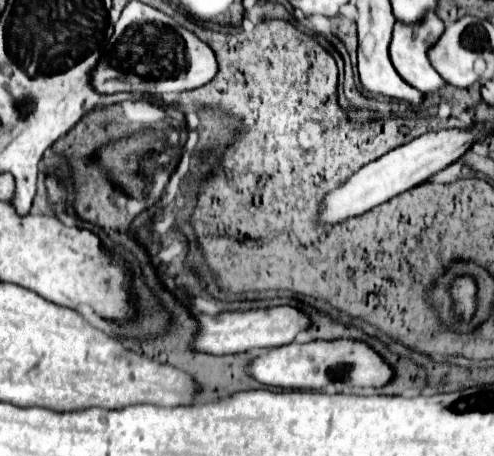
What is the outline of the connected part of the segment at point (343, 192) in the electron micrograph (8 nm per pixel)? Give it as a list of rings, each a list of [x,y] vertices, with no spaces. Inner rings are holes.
[[[454,128],[454,130],[438,130],[438,132],[418,136],[412,142],[390,150],[382,158],[378,158],[378,160],[362,166],[358,172],[354,172],[342,186],[326,192],[318,206],[316,222],[320,226],[328,226],[328,224],[332,226],[332,224],[340,224],[348,218],[354,218],[354,216],[360,216],[360,214],[372,210],[374,206],[398,196],[400,192],[406,192],[414,186],[426,182],[430,176],[434,176],[436,172],[444,170],[446,166],[456,162],[476,140],[478,140],[478,136],[474,134],[474,130],[456,130]]]

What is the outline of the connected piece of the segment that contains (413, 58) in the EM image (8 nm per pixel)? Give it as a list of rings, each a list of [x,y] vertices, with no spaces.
[[[430,18],[430,22],[422,22],[422,26],[398,26],[396,24],[392,32],[390,58],[394,62],[394,68],[410,86],[414,86],[416,90],[422,90],[424,94],[434,94],[434,92],[440,92],[444,86],[448,86],[448,82],[434,70],[428,58],[430,48],[436,46],[442,34],[444,34],[444,22],[440,18]]]

